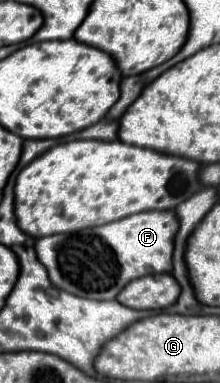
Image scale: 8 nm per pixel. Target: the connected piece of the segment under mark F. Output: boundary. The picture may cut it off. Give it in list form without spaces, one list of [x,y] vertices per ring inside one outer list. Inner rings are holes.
[[[145,211],[87,231],[41,237],[35,243],[35,251],[39,261],[45,265],[53,285],[79,297],[103,301],[115,299],[117,293],[133,279],[155,273],[171,273],[173,239],[177,235],[177,229],[179,221],[173,211]],[[83,267],[87,267],[87,275],[83,273]],[[83,275],[85,285],[81,281]]]

